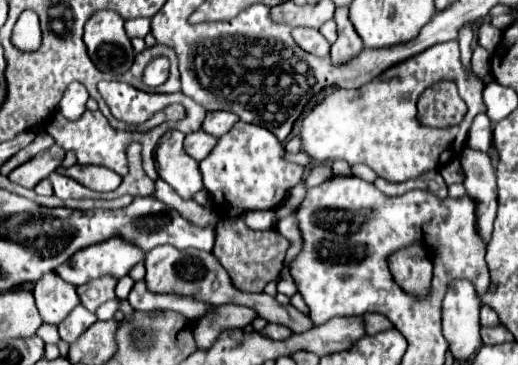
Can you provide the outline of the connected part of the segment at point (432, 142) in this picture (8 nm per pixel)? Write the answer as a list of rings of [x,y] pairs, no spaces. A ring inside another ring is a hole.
[[[454,39],[438,43],[436,47],[422,51],[420,55],[406,59],[396,67],[390,67],[360,89],[336,89],[332,95],[320,101],[302,121],[302,149],[320,163],[334,159],[344,159],[350,165],[364,163],[372,167],[378,177],[390,183],[408,181],[458,157],[456,143],[462,143],[464,149],[472,119],[480,111],[486,111],[482,89],[484,85],[474,79],[474,75],[466,75],[466,71],[462,69],[458,41]],[[440,79],[454,79],[460,97],[468,105],[468,113],[464,115],[458,129],[428,127],[422,125],[416,117],[418,95]]]

